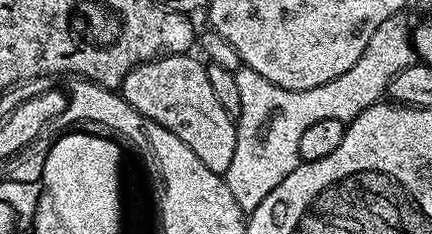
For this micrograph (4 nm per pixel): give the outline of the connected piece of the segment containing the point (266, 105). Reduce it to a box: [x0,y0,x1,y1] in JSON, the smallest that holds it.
[223,18,414,214]

